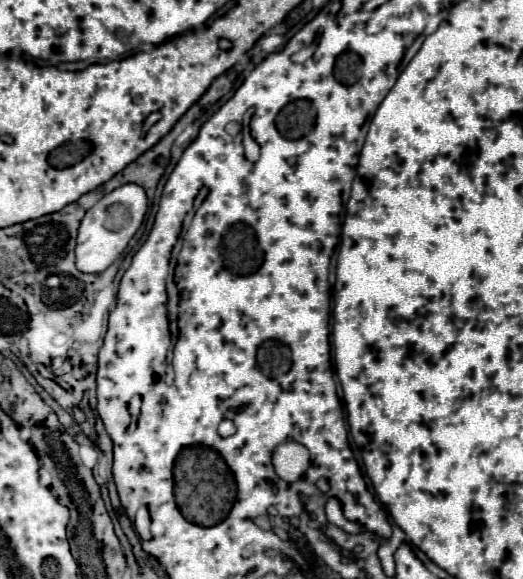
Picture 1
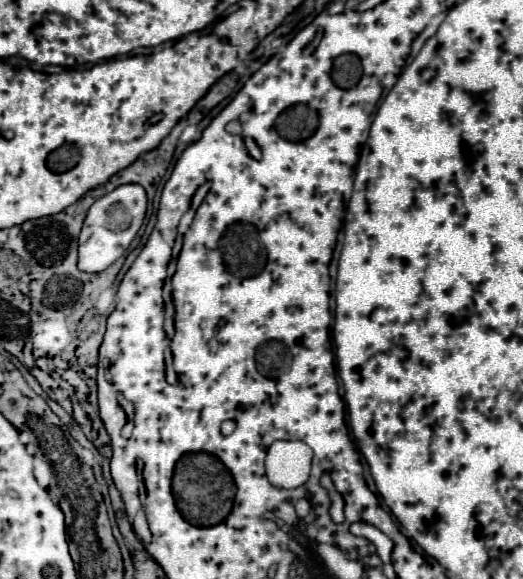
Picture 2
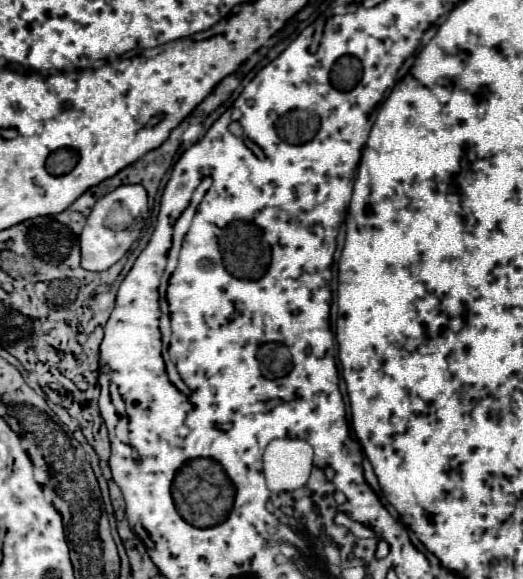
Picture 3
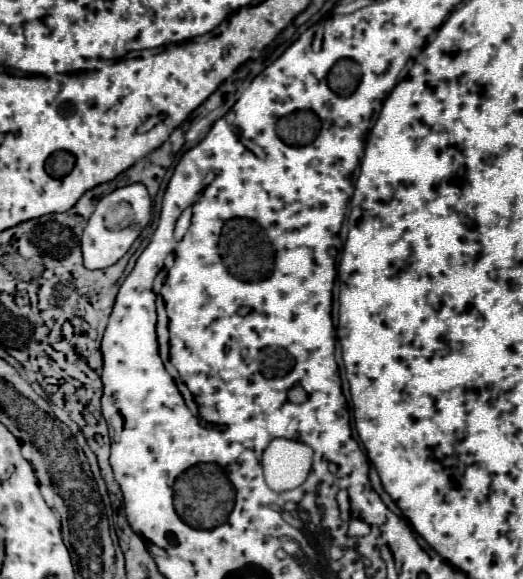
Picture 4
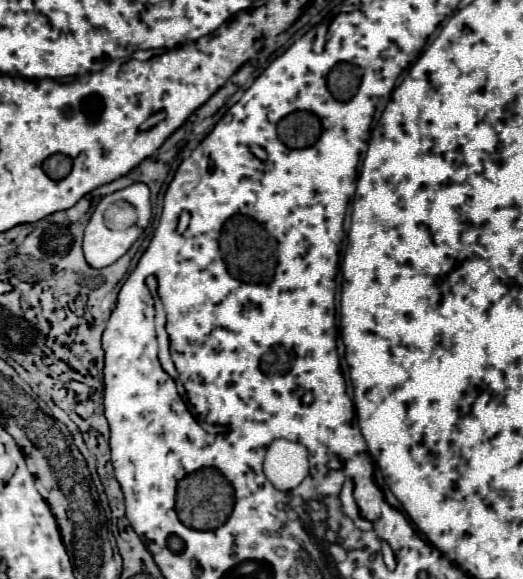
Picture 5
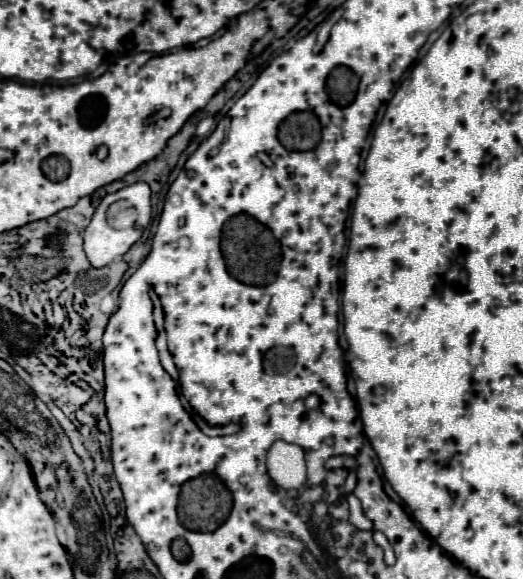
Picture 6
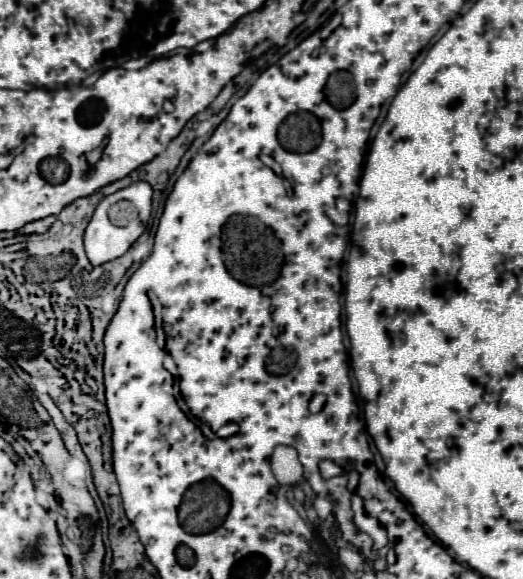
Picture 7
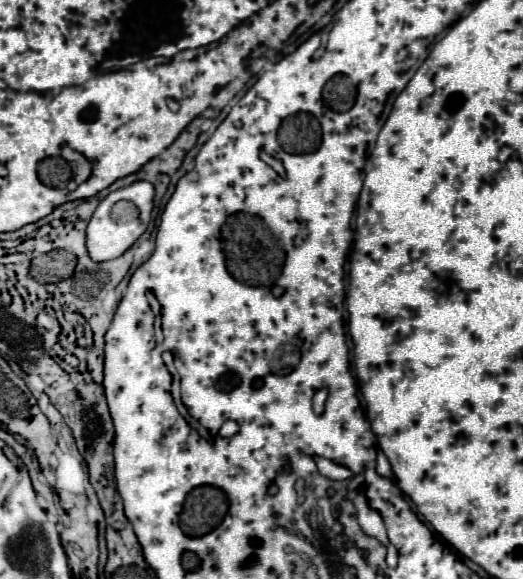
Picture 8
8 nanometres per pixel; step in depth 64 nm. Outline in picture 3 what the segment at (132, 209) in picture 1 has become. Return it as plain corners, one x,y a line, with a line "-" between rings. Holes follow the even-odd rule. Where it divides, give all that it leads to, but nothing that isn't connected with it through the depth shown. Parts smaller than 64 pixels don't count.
126,184
118,186
114,192
102,196
90,216
88,222
80,234
80,246
82,246
82,268
100,272
108,270
112,264
116,264
132,246
132,242
138,238
144,220
148,218
148,196
144,186
140,184

